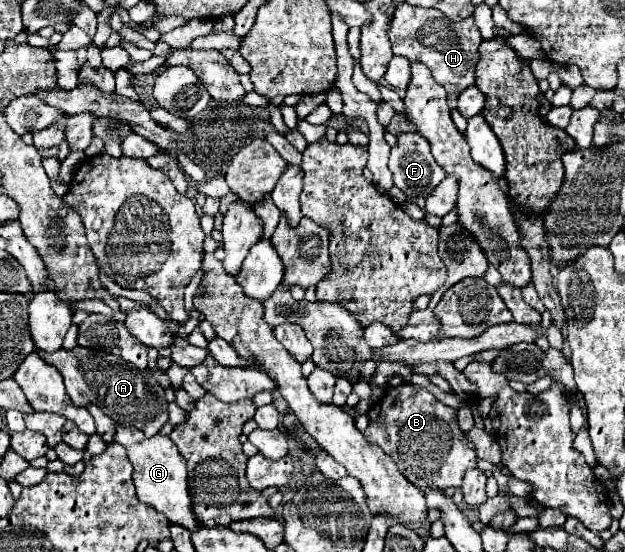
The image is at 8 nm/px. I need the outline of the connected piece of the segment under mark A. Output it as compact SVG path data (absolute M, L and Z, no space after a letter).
M75 346L73 350L61 348L53 354L37 350L37 354L59 370L75 406L85 408L87 404L97 404L109 418L121 422L123 426L137 428L145 436L159 434L159 430L169 422L169 402L165 406L165 388L159 386L159 382L147 370L137 370L113 354L93 352L91 348L81 346Z

